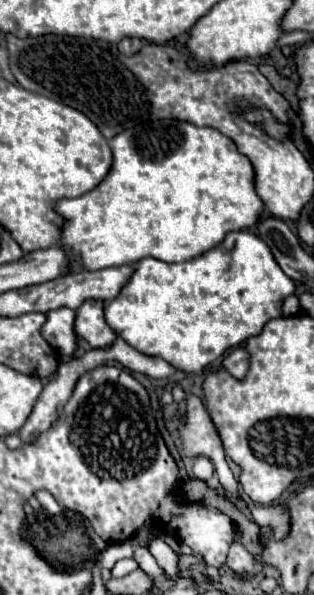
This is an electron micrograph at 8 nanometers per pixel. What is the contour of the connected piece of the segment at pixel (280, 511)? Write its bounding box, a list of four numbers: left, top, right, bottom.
[249,505,289,539]

